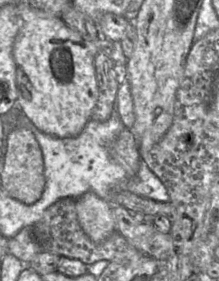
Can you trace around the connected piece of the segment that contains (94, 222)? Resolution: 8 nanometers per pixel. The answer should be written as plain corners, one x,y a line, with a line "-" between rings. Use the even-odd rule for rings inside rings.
86,192
76,200
76,211
83,231
93,242
103,242
116,231
112,203
94,192

